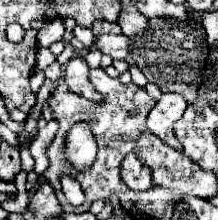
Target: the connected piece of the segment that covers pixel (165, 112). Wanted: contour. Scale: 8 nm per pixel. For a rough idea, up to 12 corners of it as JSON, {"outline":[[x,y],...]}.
{"outline":[[164,93],[146,119],[148,131],[182,149],[174,123],[188,103]]}

